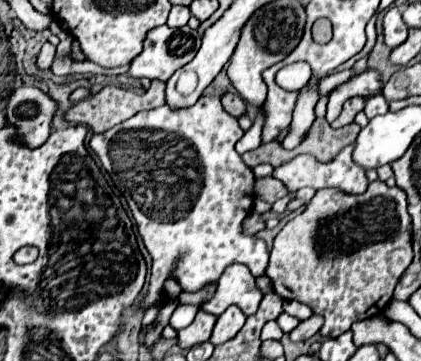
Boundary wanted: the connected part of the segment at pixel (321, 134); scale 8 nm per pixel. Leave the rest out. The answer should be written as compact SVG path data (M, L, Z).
M316 118L316 121L312 123L310 135L298 147L302 147L302 153L314 155L318 161L328 161L340 149L344 149L344 145L354 143L358 133L360 133L358 125L332 129L325 118Z

